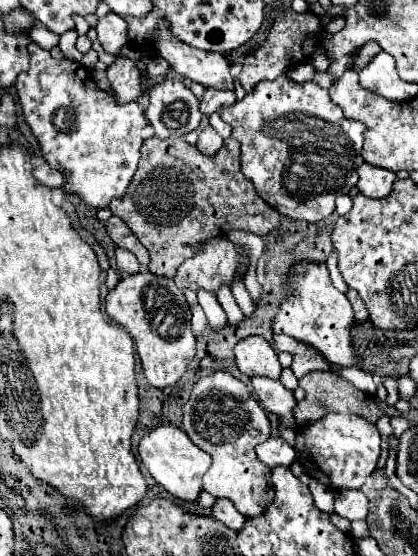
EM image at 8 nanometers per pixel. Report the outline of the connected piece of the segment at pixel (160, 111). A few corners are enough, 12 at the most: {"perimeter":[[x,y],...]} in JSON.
{"perimeter":[[179,78],[151,86],[145,118],[157,138],[199,126],[199,100]]}

